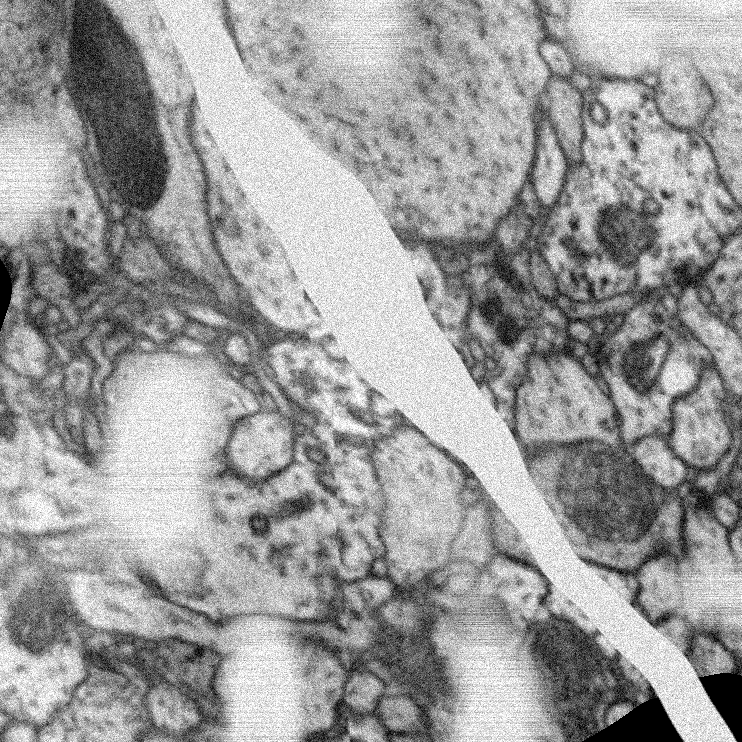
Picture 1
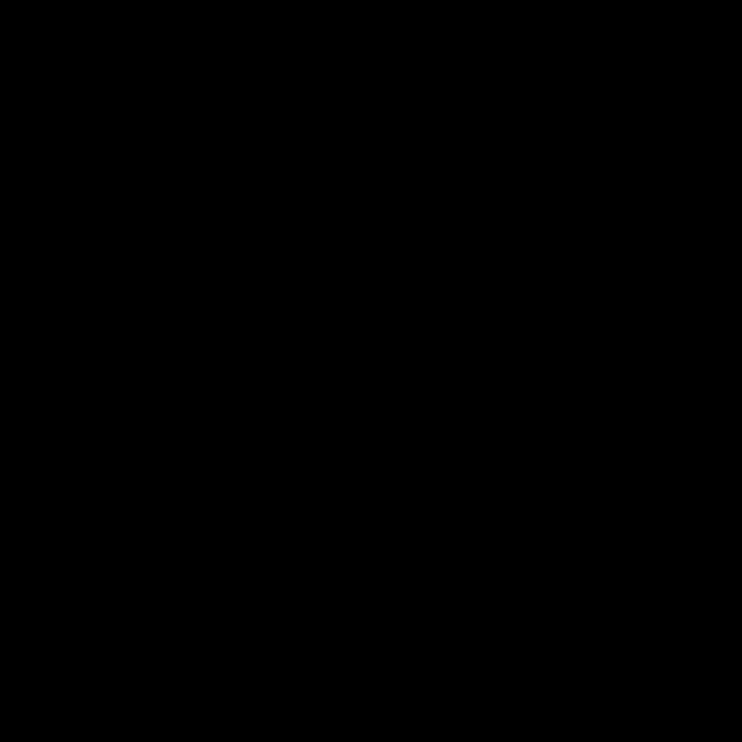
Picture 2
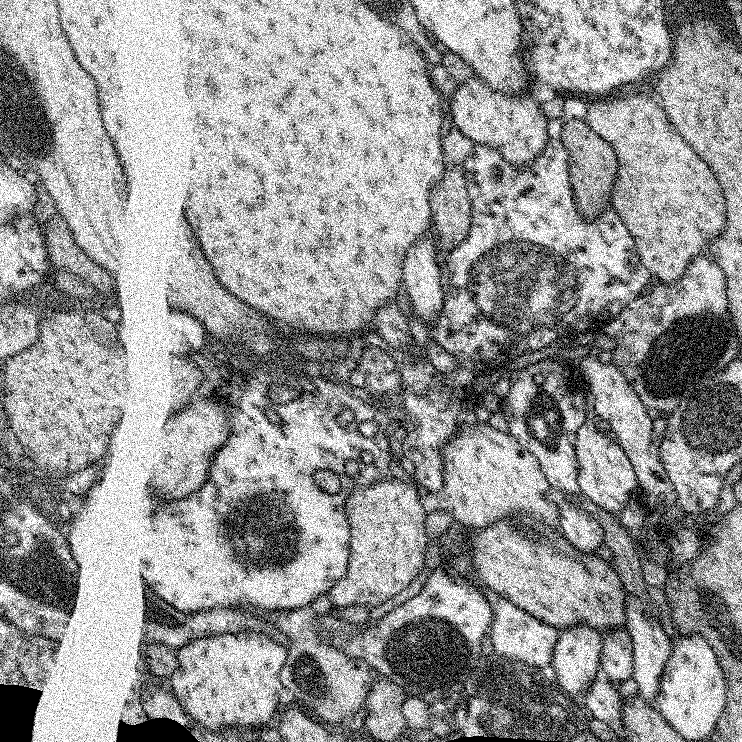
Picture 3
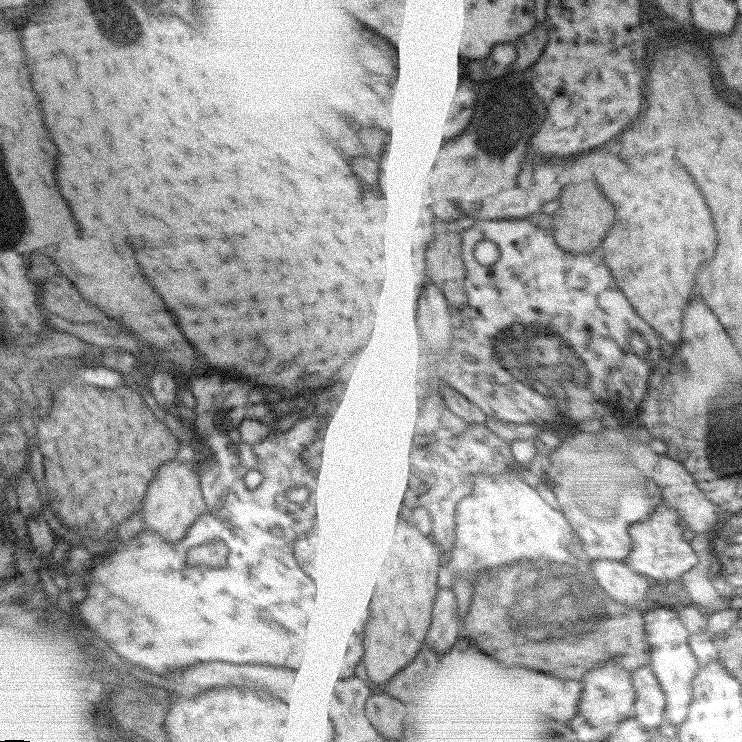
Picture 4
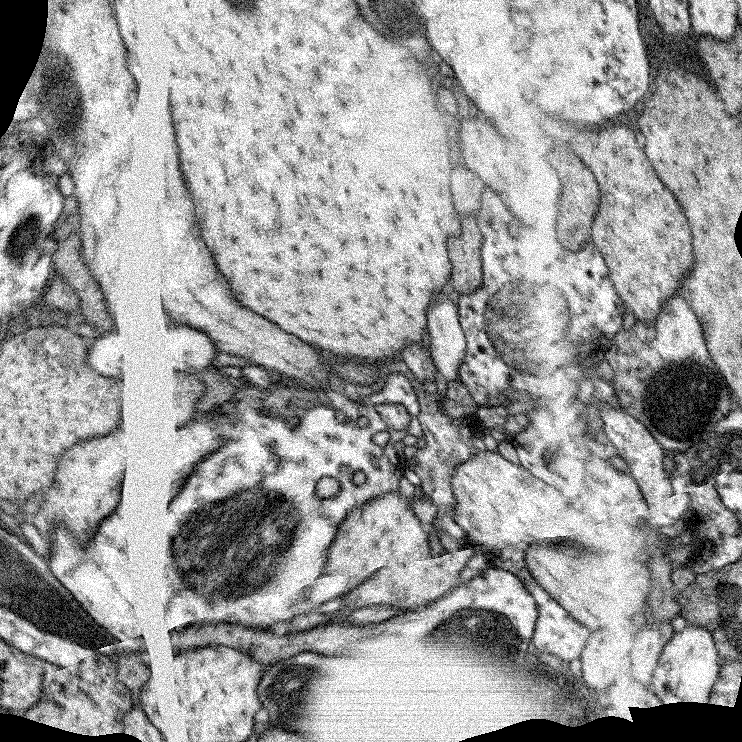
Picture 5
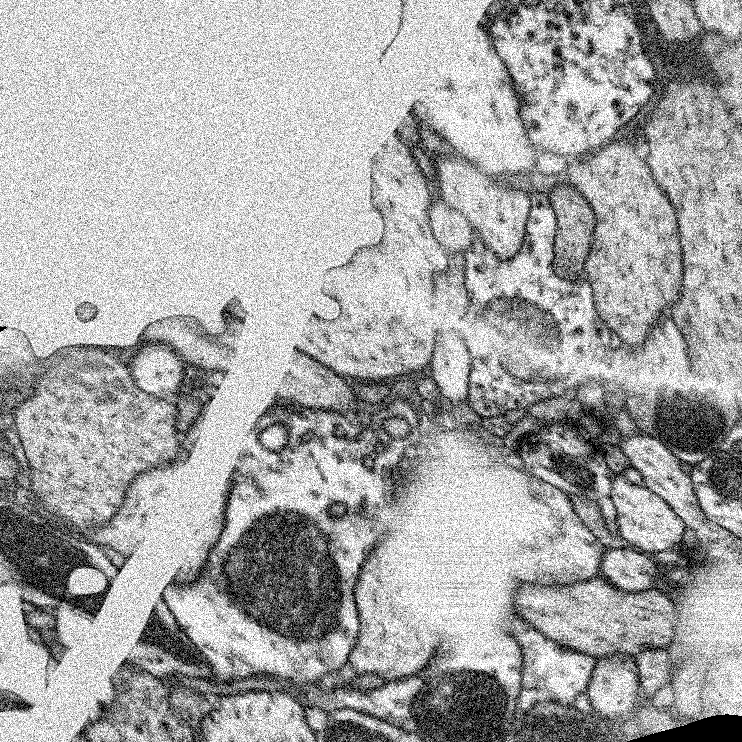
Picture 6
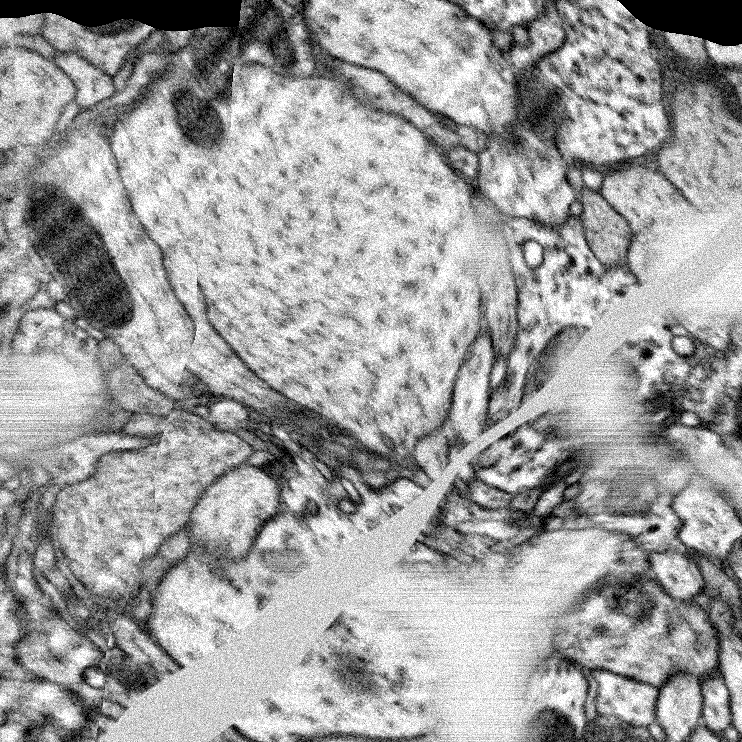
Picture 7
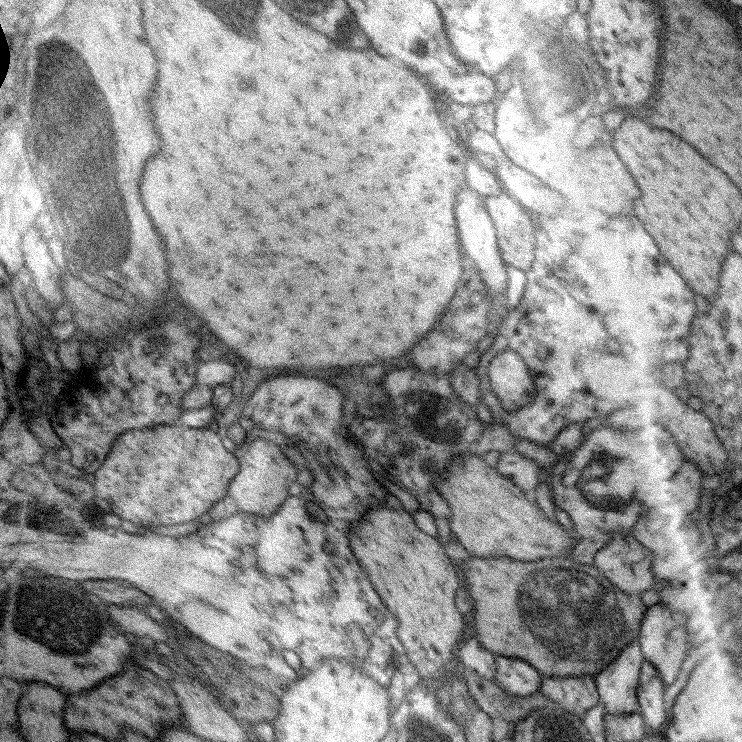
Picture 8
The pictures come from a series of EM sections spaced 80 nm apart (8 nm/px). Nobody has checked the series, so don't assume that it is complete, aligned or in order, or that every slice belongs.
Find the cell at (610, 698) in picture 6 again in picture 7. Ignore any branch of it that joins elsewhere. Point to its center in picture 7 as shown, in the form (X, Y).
(681, 708)

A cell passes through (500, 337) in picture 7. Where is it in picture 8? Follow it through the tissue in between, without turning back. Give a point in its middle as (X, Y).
(518, 238)

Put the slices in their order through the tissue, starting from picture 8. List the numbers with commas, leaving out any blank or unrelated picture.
8, 1, 4, 7, 3, 5, 6

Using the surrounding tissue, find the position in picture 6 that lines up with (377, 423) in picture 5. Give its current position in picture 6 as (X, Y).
(376, 436)

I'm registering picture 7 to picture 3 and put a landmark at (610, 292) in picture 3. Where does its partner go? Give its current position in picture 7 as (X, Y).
(670, 369)

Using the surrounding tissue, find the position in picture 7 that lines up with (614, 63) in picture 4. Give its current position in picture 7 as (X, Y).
(630, 79)

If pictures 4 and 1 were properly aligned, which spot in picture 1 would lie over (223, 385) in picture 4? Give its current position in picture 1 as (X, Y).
(301, 352)

